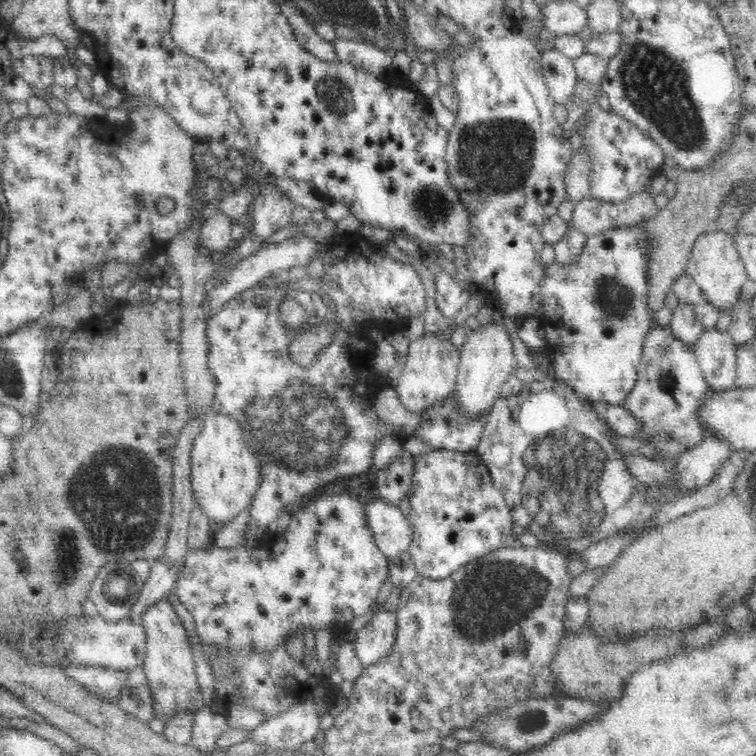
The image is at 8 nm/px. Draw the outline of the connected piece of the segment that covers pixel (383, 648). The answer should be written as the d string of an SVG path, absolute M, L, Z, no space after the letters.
M379 610L367 625L350 635L354 652L365 665L371 665L386 656L394 646L398 625L395 611Z

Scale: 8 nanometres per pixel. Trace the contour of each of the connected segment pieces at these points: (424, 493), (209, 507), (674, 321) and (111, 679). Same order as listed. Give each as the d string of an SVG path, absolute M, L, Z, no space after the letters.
M436 449L414 455L414 461L416 466L407 495L411 505L408 517L413 538L407 551L419 576L443 579L465 564L506 547L514 526L511 511L475 450Z
M210 413L202 422L202 432L191 450L191 479L195 501L200 504L211 524L222 527L238 513L250 508L260 484L263 459L252 451L247 432L232 415Z
M679 302L676 308L671 311L671 323L669 325L678 341L692 346L694 346L705 329L698 322L692 303Z
M78 664L64 668L64 673L84 685L98 698L113 703L117 702L118 695L126 680L128 669L114 670L102 666L80 666Z

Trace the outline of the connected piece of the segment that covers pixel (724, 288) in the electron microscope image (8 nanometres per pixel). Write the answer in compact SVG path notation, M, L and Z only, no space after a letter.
M708 230L697 238L686 263L686 273L702 289L705 301L710 301L714 307L718 307L720 312L727 308L731 308L733 312L736 306L742 304L737 298L740 288L749 279L734 244L732 232Z

